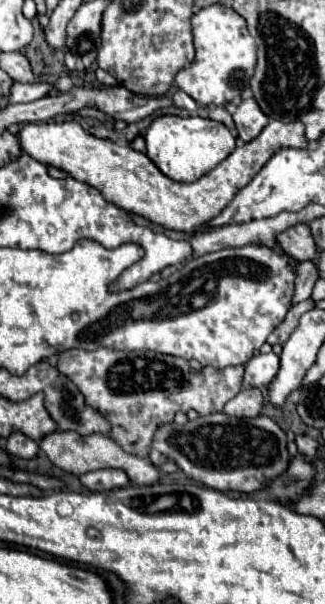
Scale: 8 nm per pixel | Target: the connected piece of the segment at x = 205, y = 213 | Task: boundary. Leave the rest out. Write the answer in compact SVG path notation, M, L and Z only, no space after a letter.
M272 120L254 140L238 144L234 152L222 160L214 170L204 174L196 182L174 182L166 178L154 162L142 152L130 146L120 146L110 140L96 138L88 134L78 122L58 122L58 124L26 124L18 134L22 150L26 150L34 160L46 162L48 166L58 166L72 174L76 180L86 182L96 188L104 200L114 206L150 218L170 230L180 232L206 232L208 222L214 220L242 190L254 174L282 148L308 148L302 122L284 124Z

